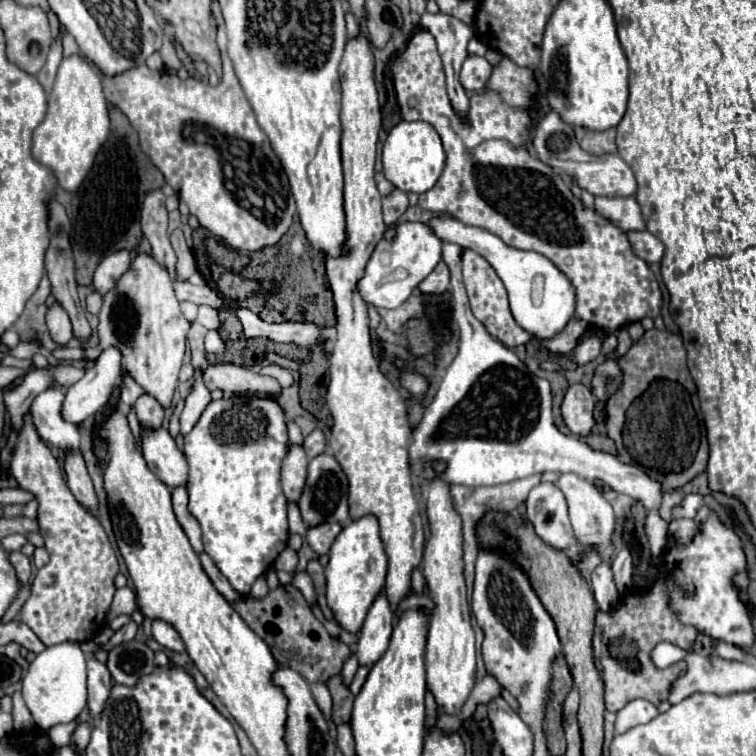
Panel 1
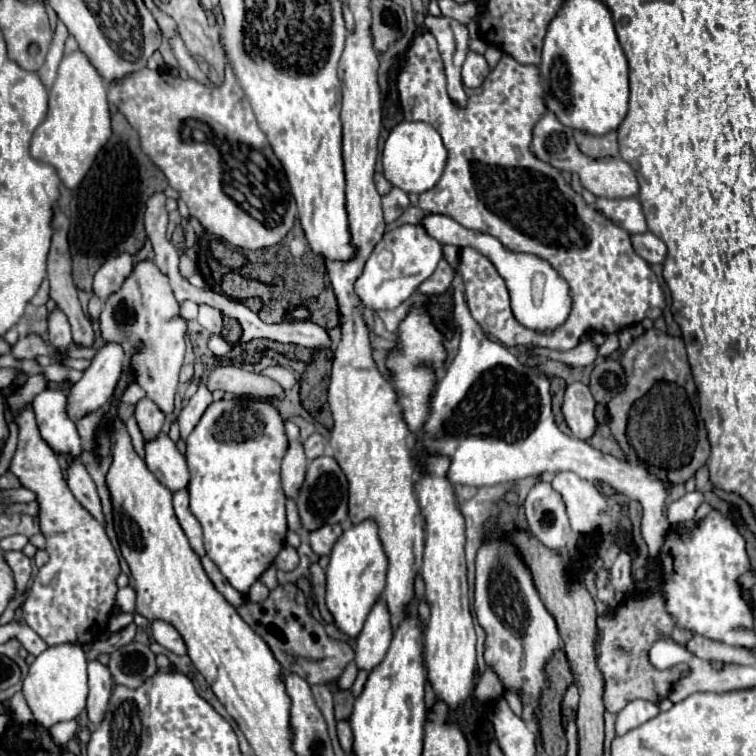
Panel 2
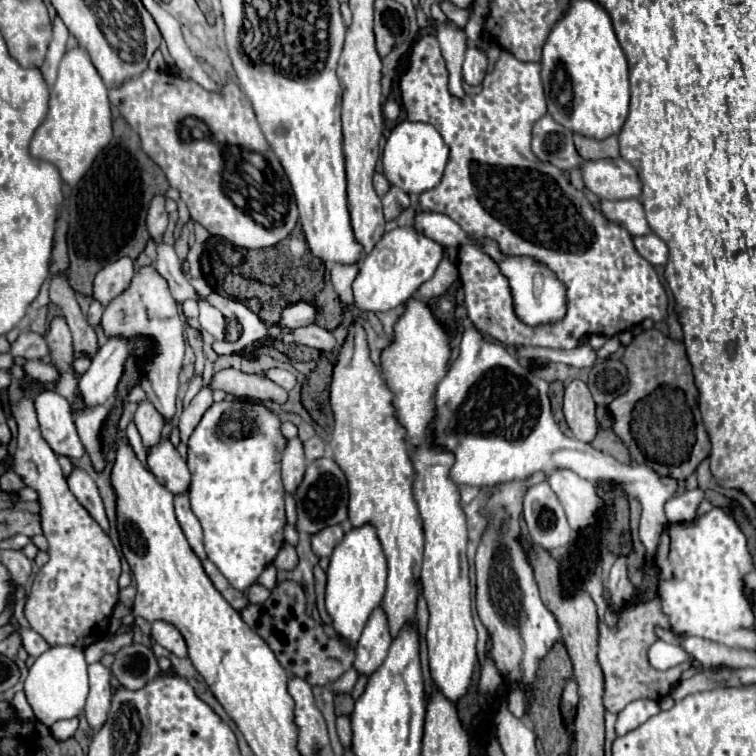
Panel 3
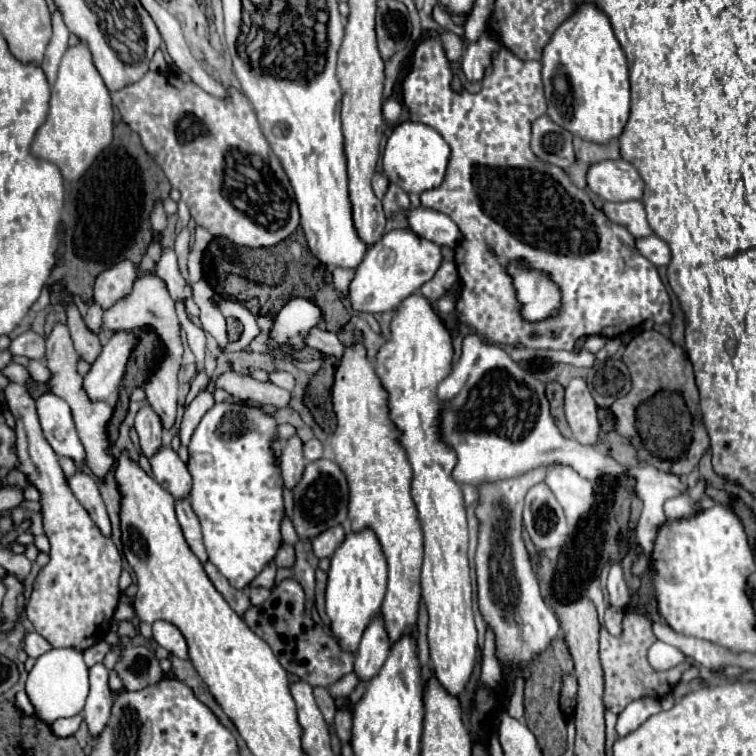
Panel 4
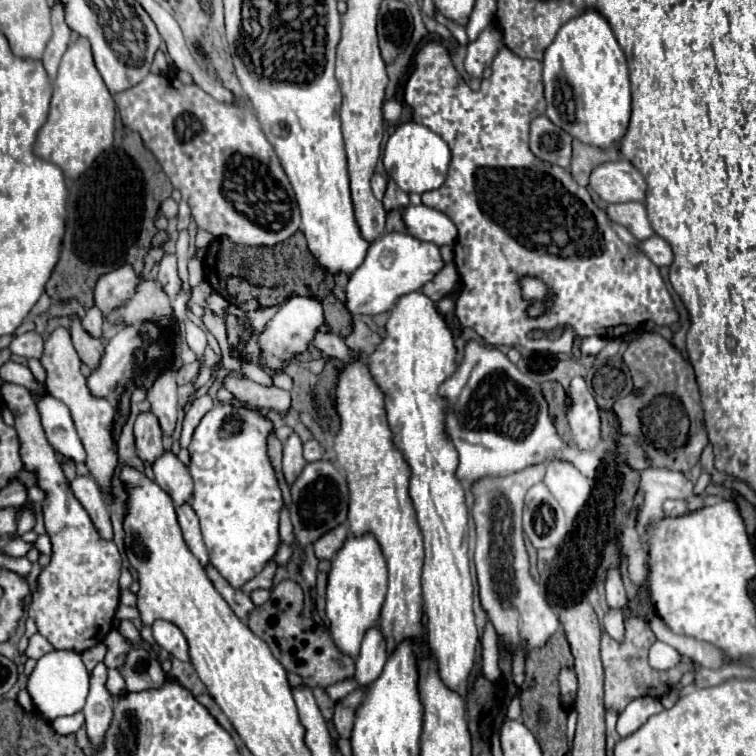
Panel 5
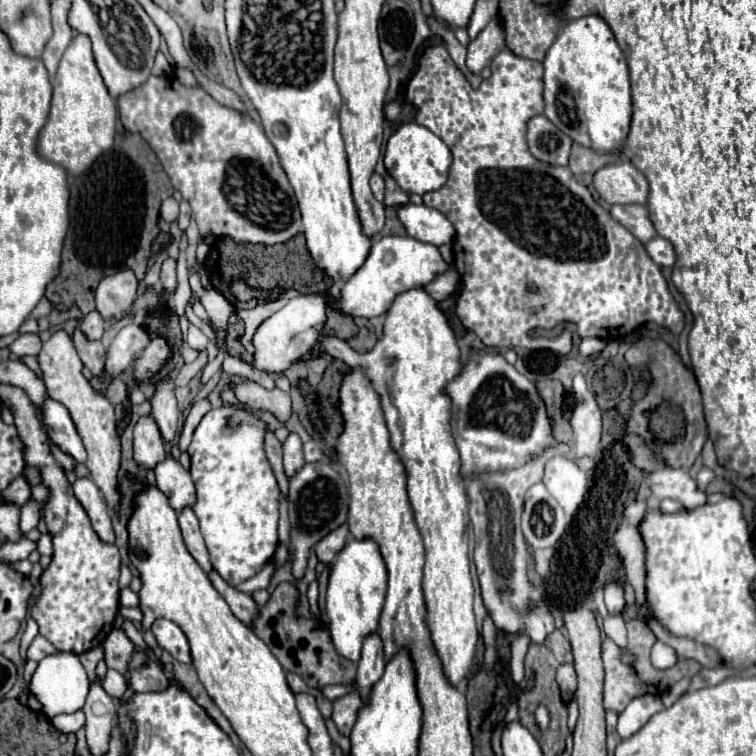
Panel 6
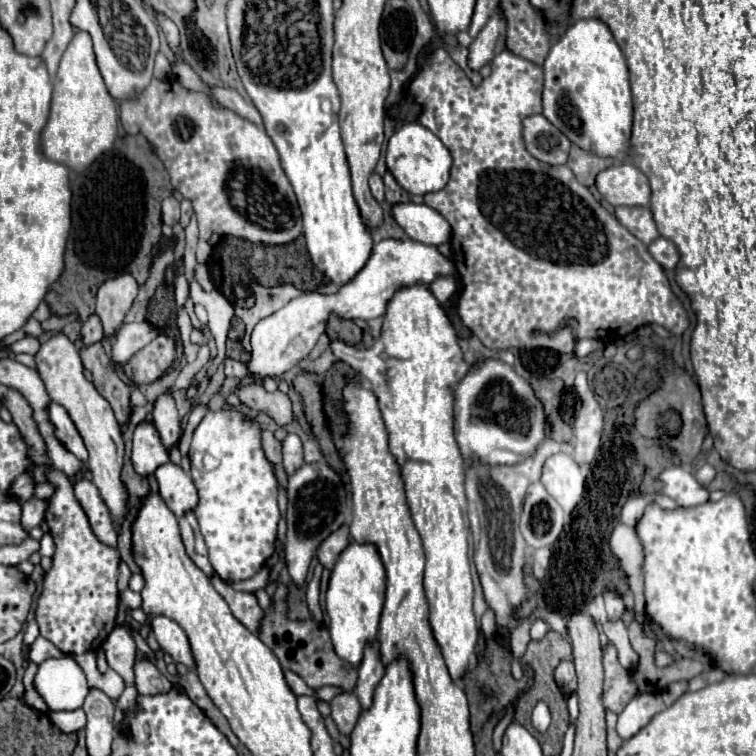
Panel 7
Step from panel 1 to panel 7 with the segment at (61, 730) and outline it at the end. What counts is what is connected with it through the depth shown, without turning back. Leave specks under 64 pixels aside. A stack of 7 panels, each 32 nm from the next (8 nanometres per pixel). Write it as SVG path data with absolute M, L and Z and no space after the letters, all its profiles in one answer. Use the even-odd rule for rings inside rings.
M82 708L78 710L62 710L62 712L52 712L50 720L66 734L78 732L80 728L86 726L86 714Z

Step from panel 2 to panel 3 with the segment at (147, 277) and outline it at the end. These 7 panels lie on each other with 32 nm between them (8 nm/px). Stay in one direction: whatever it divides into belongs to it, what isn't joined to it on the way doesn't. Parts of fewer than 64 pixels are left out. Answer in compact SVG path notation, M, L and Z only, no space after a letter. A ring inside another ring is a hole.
M148 266L148 268L138 268L136 270L136 276L132 278L132 284L130 288L120 294L116 300L112 300L106 308L104 308L104 314L102 314L102 328L108 336L126 336L128 340L134 340L136 336L150 336L154 338L156 346L154 346L154 356L146 362L144 366L144 372L146 376L142 378L140 386L142 390L146 392L148 400L154 404L154 408L162 414L162 418L166 422L172 422L174 414L176 414L176 392L178 392L178 372L182 368L182 358L184 358L184 338L182 338L182 320L178 316L178 304L176 300L172 298L172 294L168 292L168 284L166 280L154 270L154 266Z

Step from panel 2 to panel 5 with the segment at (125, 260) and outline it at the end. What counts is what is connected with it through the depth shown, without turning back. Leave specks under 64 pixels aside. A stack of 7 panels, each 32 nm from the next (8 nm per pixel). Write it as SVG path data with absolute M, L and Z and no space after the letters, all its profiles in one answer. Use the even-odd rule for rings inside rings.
M128 264L124 268L116 268L116 272L110 272L108 276L102 276L98 280L94 290L96 306L102 310L102 314L118 310L134 296L138 282L140 278L134 274L132 268L128 268Z

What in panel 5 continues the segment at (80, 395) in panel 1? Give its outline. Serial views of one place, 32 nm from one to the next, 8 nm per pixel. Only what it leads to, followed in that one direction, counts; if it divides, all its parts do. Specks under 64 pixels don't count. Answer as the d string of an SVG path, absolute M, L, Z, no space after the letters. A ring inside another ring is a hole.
M124 326L106 346L100 366L90 374L88 388L94 396L106 398L116 407L114 386L130 372L134 356L144 348L144 336L136 326Z

